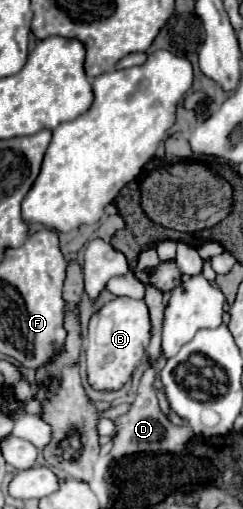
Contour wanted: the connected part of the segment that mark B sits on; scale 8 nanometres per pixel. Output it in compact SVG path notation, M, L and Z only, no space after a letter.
M115 297L93 313L89 321L89 333L85 343L87 381L97 391L119 391L141 363L149 345L149 311L145 301Z

